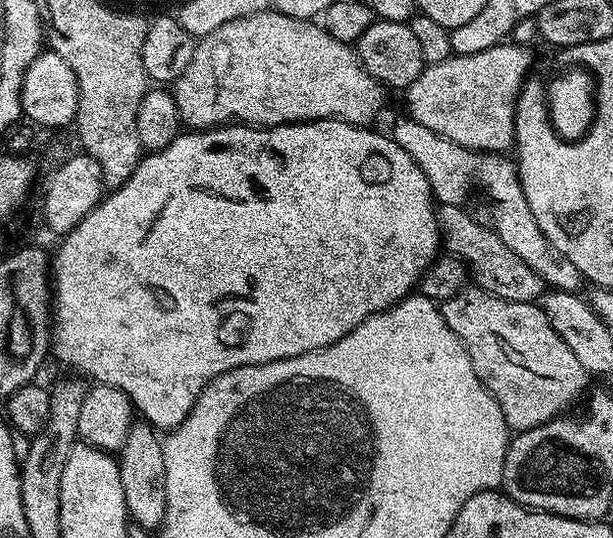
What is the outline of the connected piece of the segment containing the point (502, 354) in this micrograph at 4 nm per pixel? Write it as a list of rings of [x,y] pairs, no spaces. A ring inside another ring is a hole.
[[[466,288],[451,296],[451,300],[440,303],[439,309],[443,320],[447,320],[447,328],[451,328],[451,332],[459,336],[463,348],[467,348],[467,356],[471,356],[475,376],[479,376],[487,392],[491,392],[491,396],[499,404],[510,431],[539,428],[552,418],[562,417],[568,411],[565,409],[581,393],[586,393],[585,385],[591,382],[591,375],[583,368],[583,364],[579,364],[575,352],[571,352],[567,344],[563,344],[563,336],[559,336],[559,332],[551,328],[544,310],[537,302],[503,300],[480,288]]]

